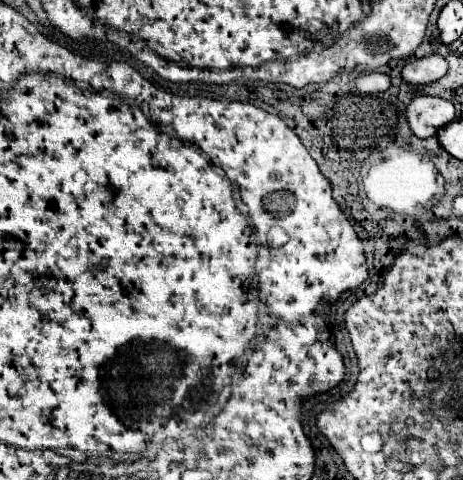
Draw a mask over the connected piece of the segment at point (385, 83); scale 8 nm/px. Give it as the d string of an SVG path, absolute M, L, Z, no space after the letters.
M370 73L356 79L356 87L360 93L382 93L390 87L390 77L384 73Z

